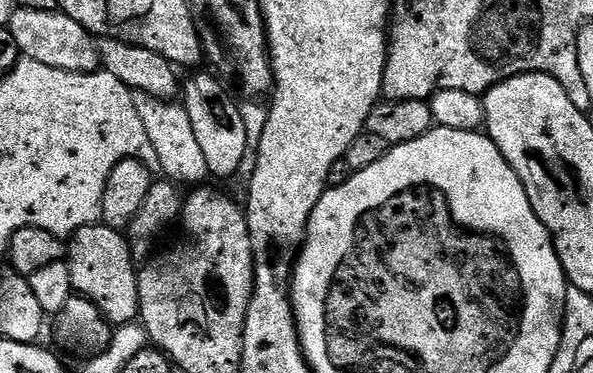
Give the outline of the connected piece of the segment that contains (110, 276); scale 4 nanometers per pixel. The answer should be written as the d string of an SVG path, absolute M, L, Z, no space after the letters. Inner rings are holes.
M104 225L81 227L67 243L67 262L71 269L71 285L78 296L89 299L114 328L132 324L140 316L138 268L128 238L122 232Z

